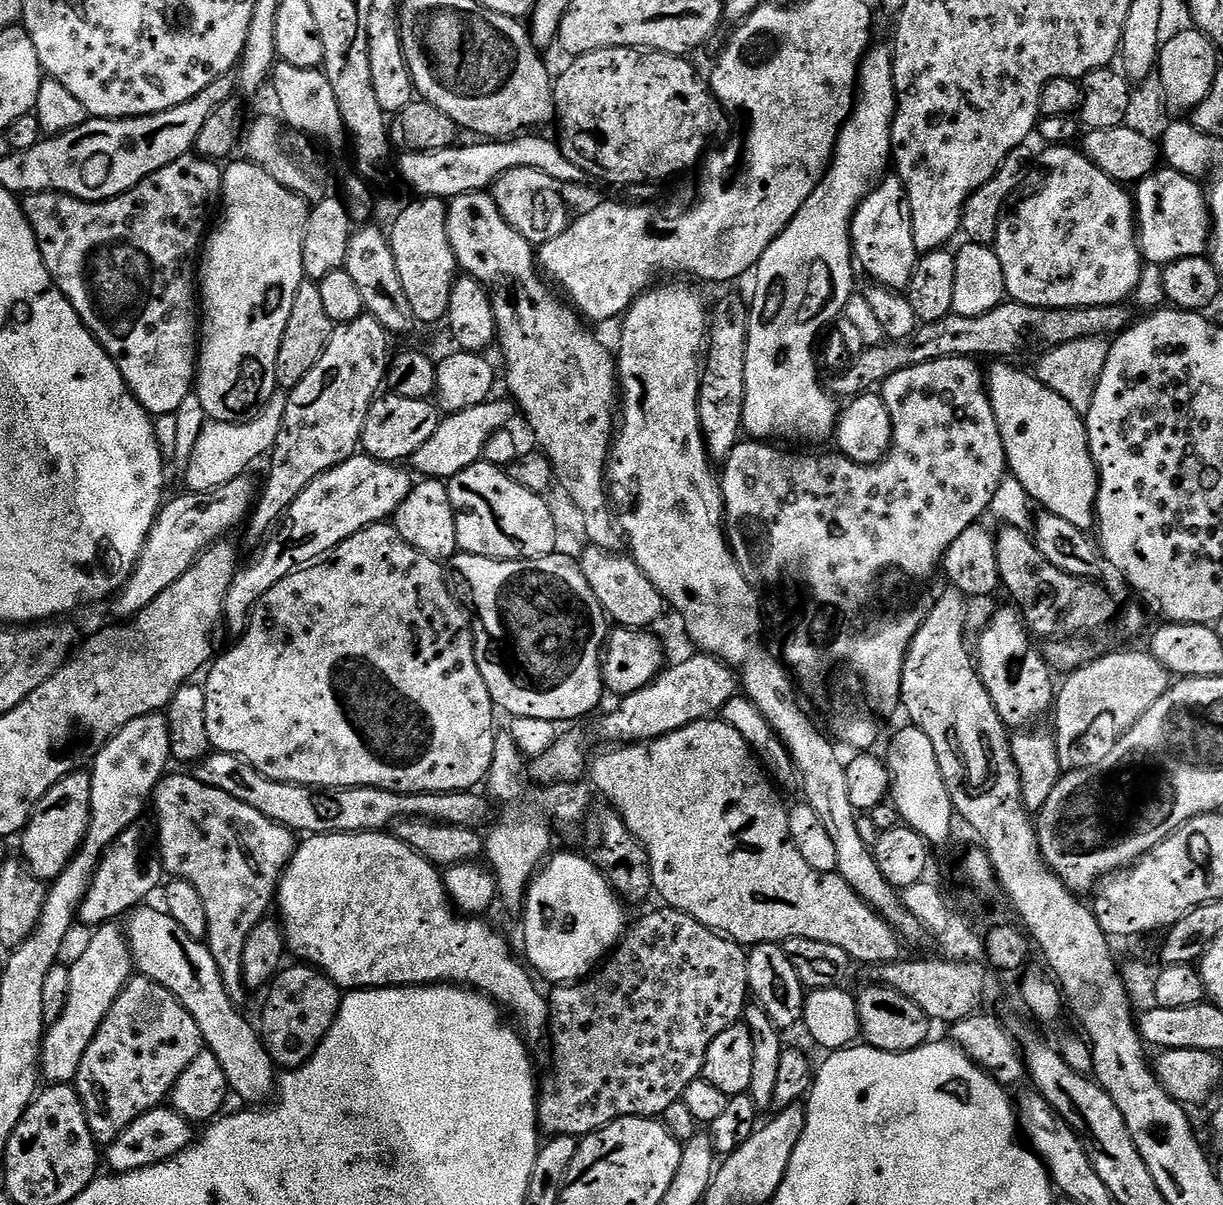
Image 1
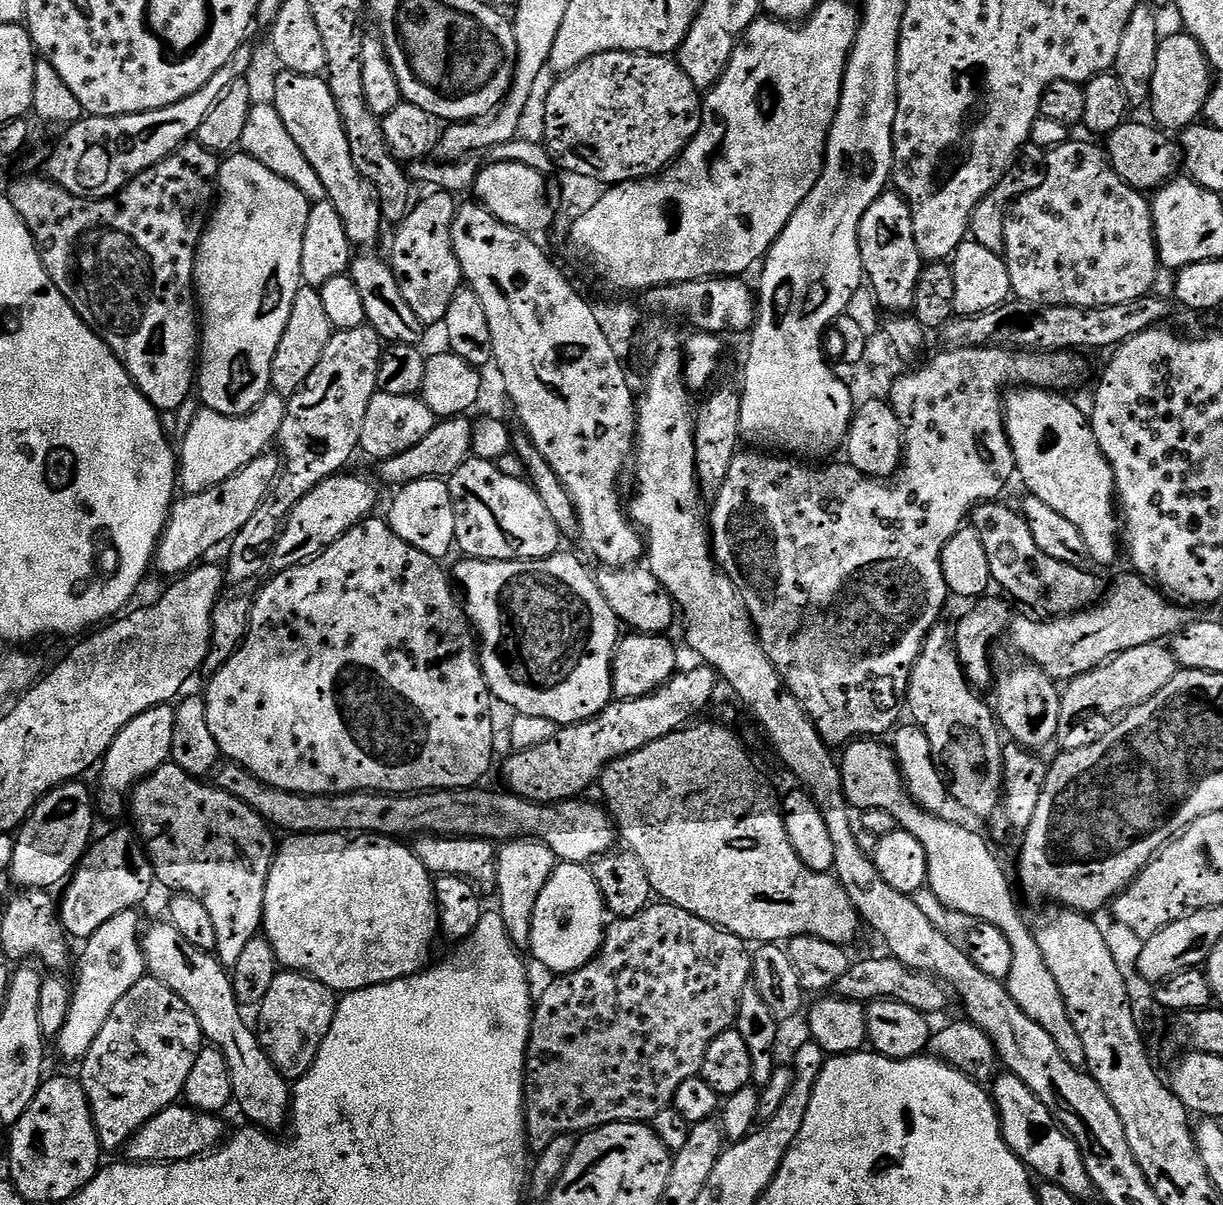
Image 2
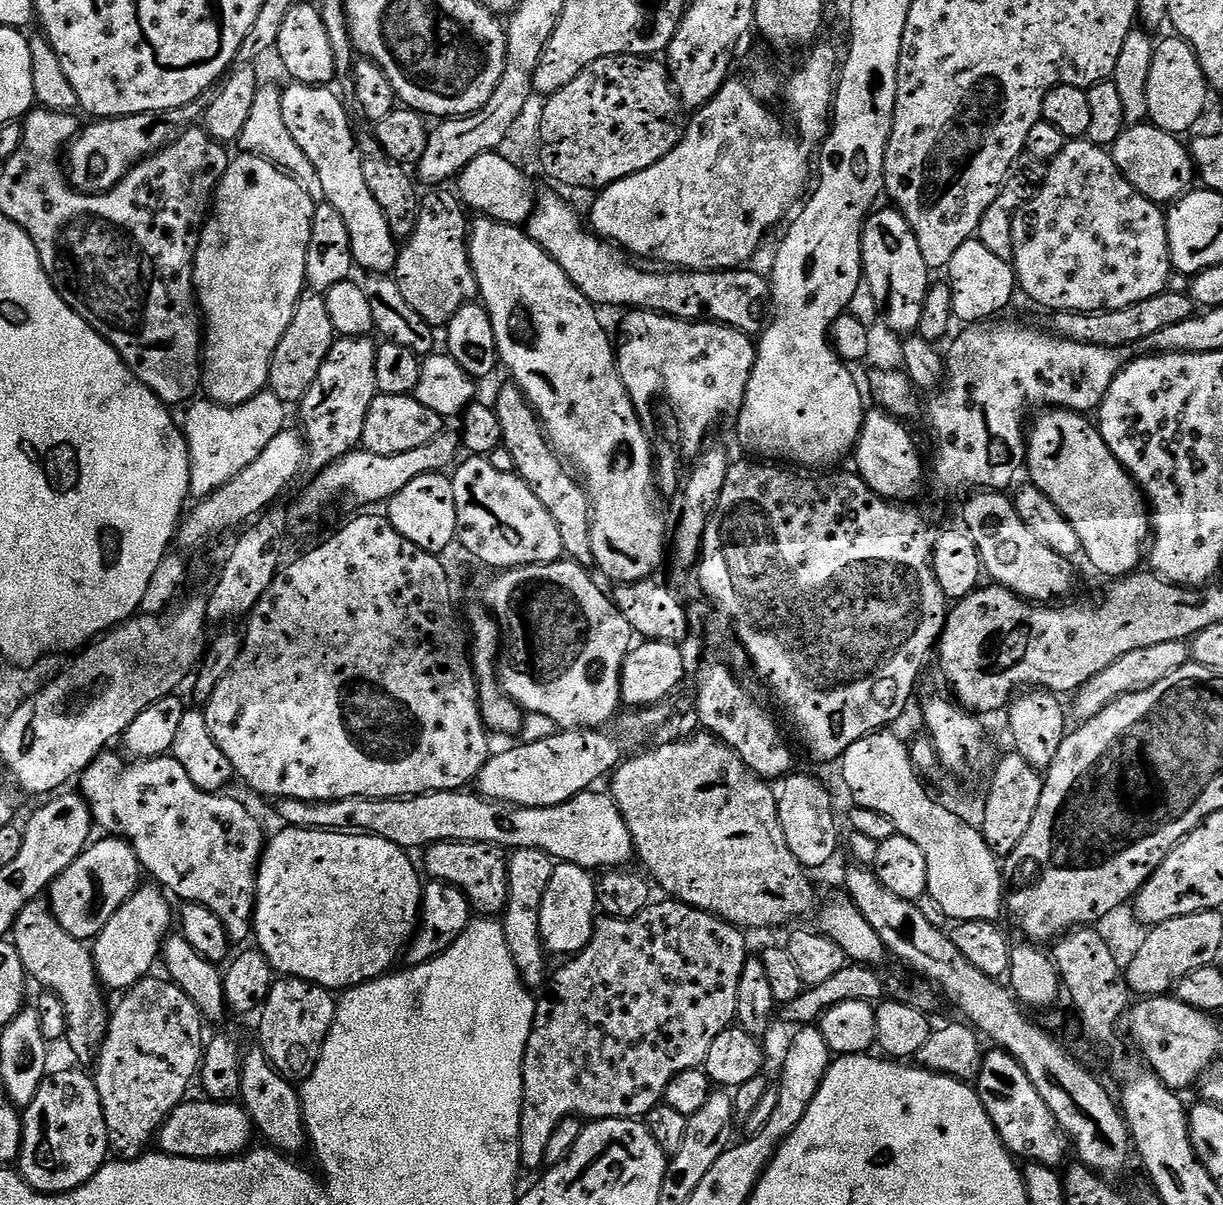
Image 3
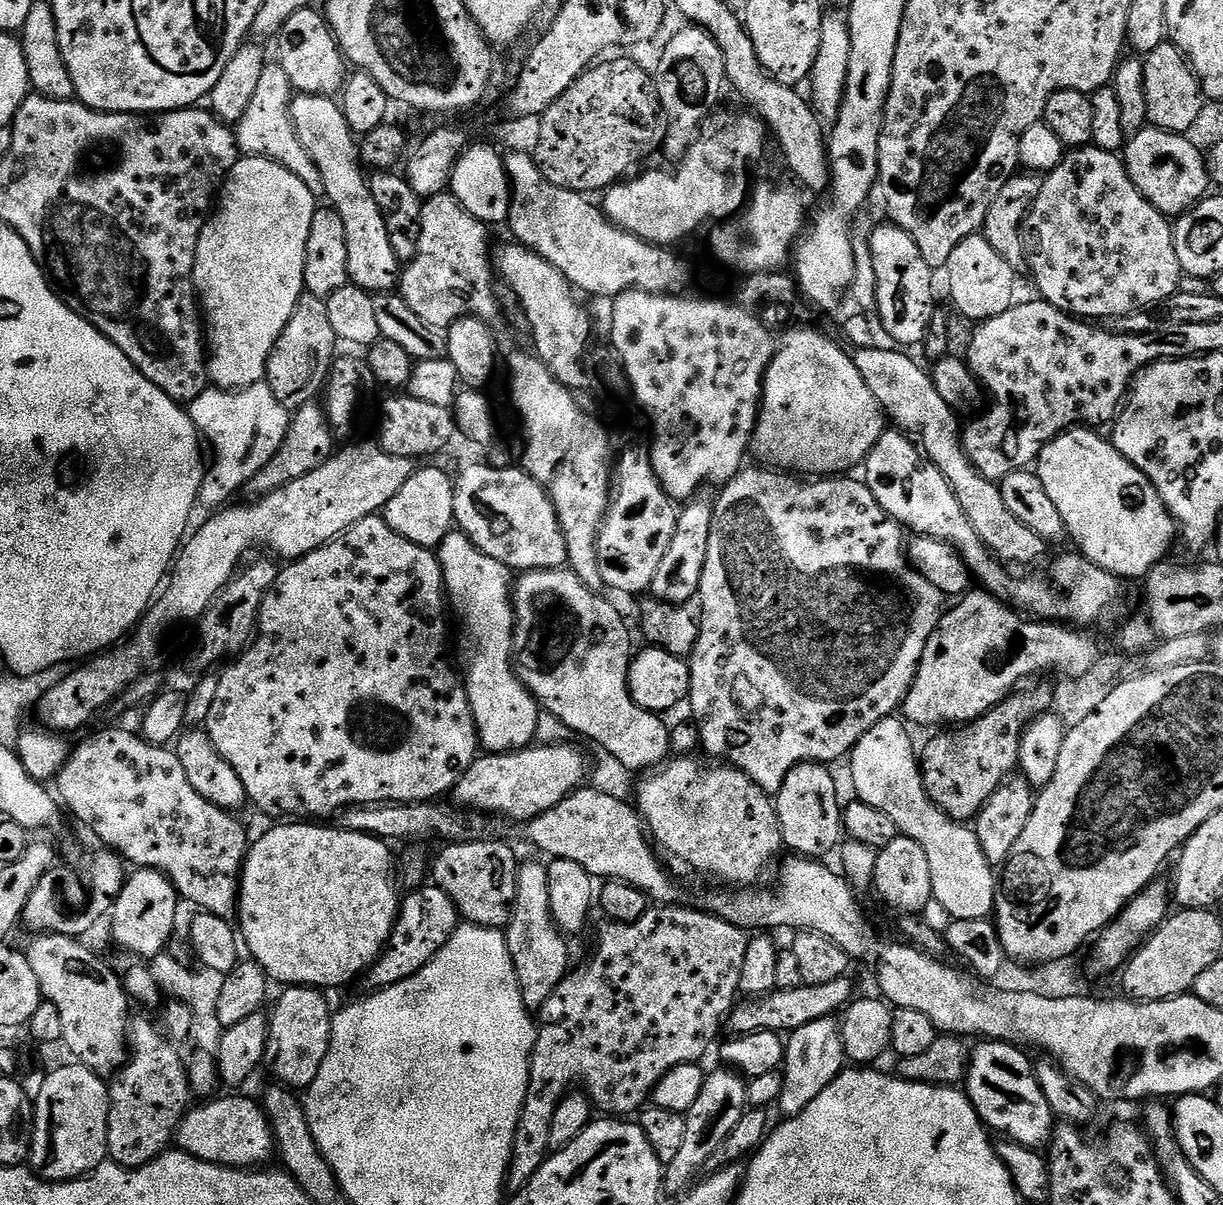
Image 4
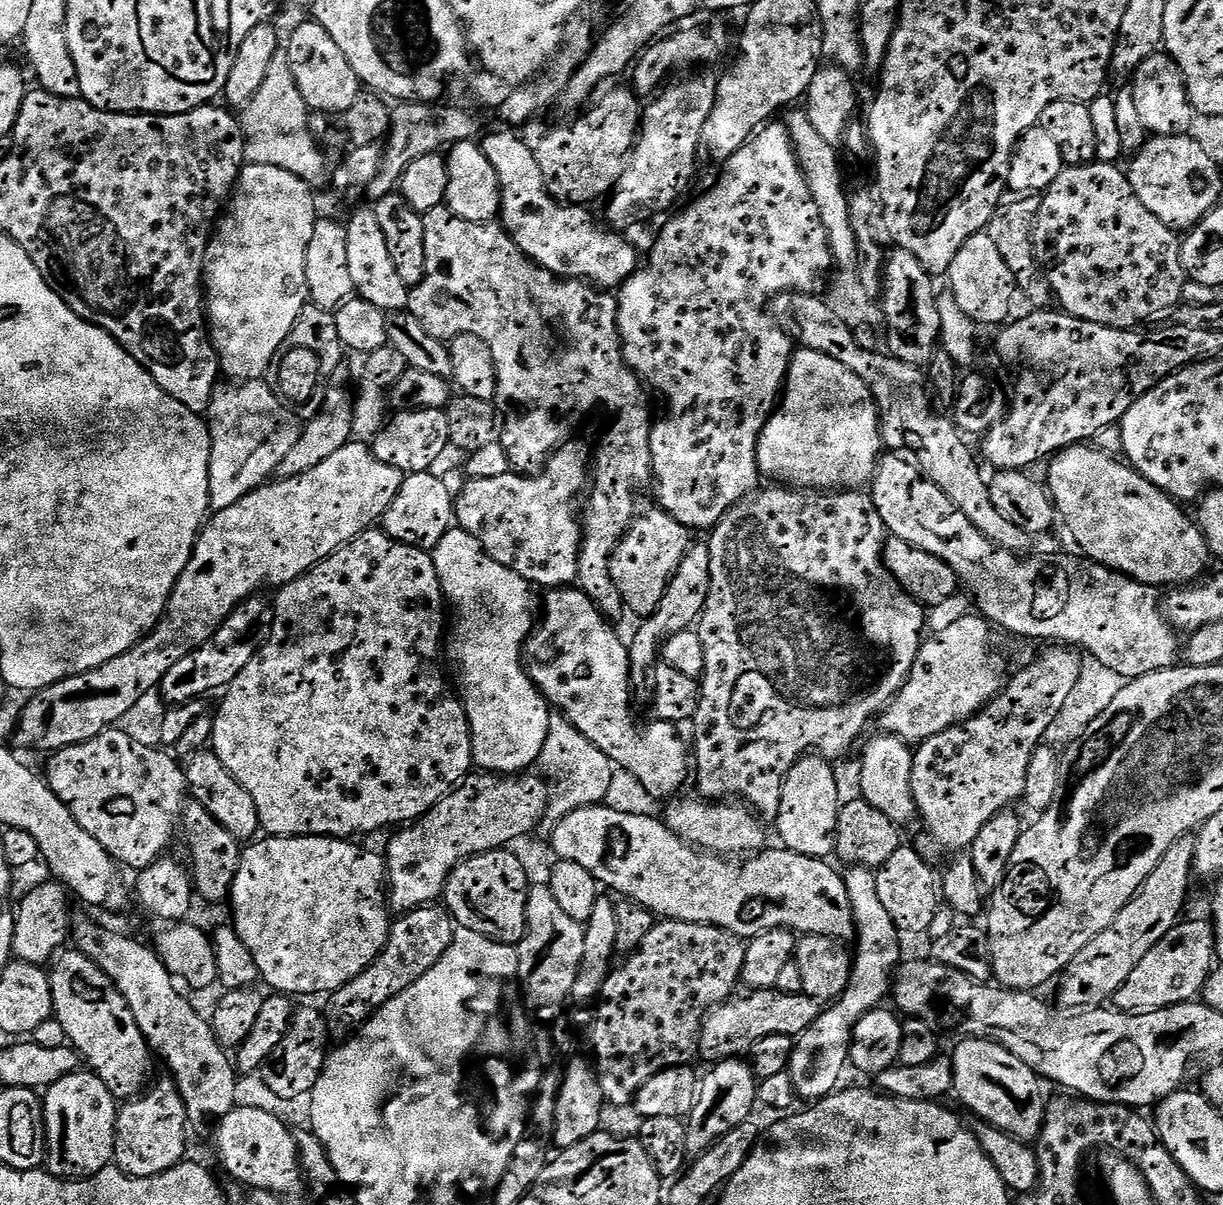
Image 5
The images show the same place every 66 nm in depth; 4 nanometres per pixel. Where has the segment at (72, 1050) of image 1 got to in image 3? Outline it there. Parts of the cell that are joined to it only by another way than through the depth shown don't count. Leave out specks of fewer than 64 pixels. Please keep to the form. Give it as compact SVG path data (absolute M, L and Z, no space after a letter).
M151 887L137 888L118 914L106 922L90 948L101 985L108 990L113 988L116 994L134 987L151 973L148 971L161 959L164 942L170 932L168 927L174 924L174 908L172 912L168 905L169 897L159 887Z

